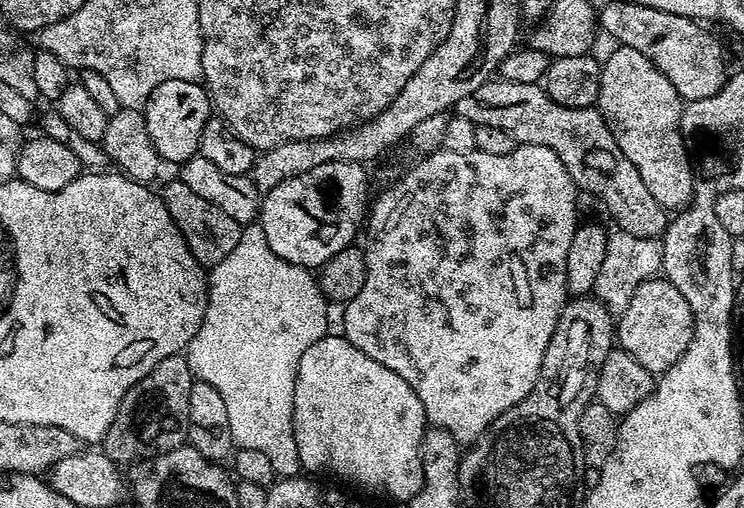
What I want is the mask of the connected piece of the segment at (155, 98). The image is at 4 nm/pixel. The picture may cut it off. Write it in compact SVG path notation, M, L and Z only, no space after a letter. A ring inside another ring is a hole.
M171 80L162 82L162 86L153 90L142 111L146 130L150 130L154 150L158 150L161 161L168 163L169 160L173 166L179 166L199 153L202 130L213 115L214 109L203 83Z

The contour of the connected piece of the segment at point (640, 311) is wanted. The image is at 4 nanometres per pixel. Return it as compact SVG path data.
M653 278L642 282L638 290L634 290L634 298L630 298L630 306L619 313L615 325L615 335L619 347L631 354L634 362L647 372L659 374L666 371L690 346L694 327L694 304L678 286L674 286L667 278Z

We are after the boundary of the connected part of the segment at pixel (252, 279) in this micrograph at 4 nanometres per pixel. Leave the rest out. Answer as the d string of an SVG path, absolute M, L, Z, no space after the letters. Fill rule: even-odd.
M256 222L241 227L238 246L222 262L211 265L207 277L206 318L186 349L192 375L222 394L226 418L230 418L230 434L239 447L266 454L277 477L299 477L302 469L292 433L296 371L302 354L329 331L329 301L320 293L317 277L309 269L286 262L286 258L278 258L270 250L270 242L266 242L266 234Z

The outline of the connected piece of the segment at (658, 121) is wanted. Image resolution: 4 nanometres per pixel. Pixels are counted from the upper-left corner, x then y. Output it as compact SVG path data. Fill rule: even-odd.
M623 46L613 47L608 61L600 69L600 92L596 96L606 126L614 134L614 142L638 166L642 182L646 182L650 194L666 210L679 210L692 202L692 191L696 181L684 136L680 133L680 116L684 104L678 90L670 86L670 78L638 50Z

